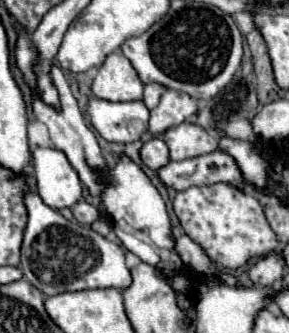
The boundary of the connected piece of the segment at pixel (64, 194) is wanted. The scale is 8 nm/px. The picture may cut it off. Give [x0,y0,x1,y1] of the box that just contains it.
[34,147,82,209]

